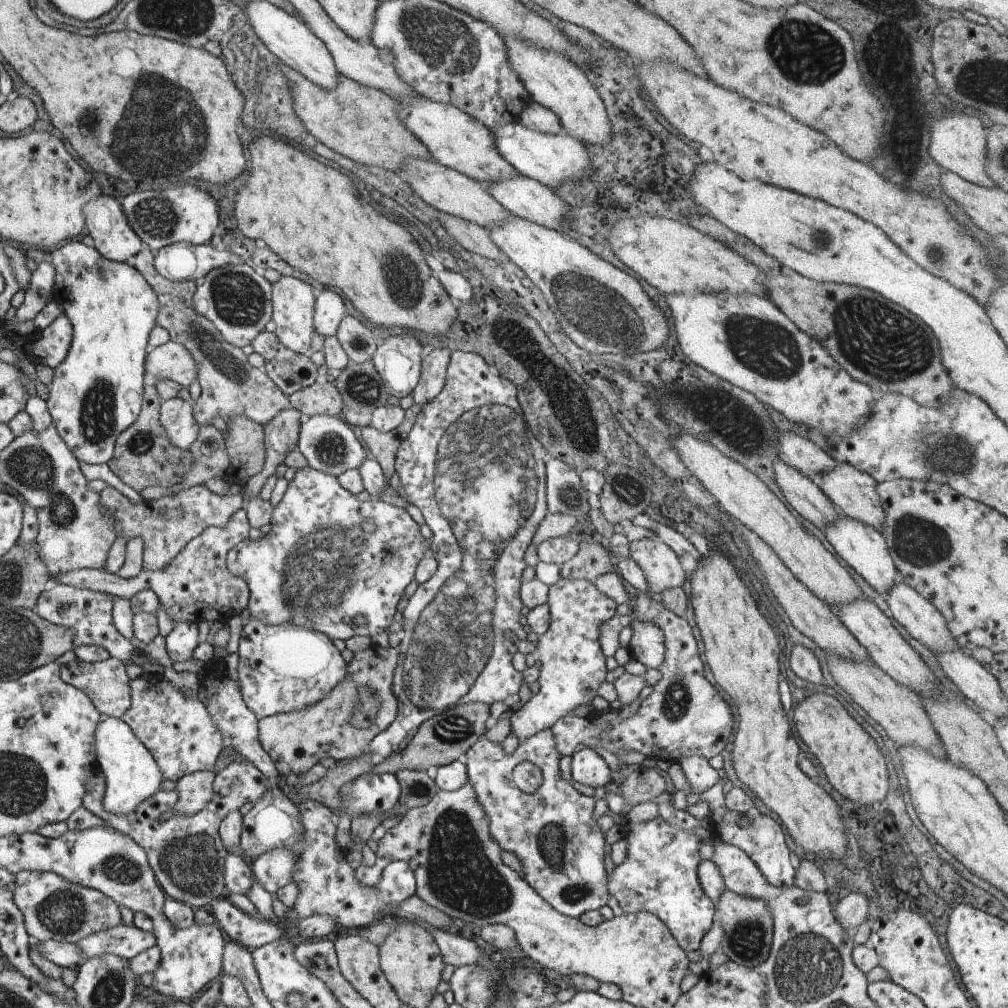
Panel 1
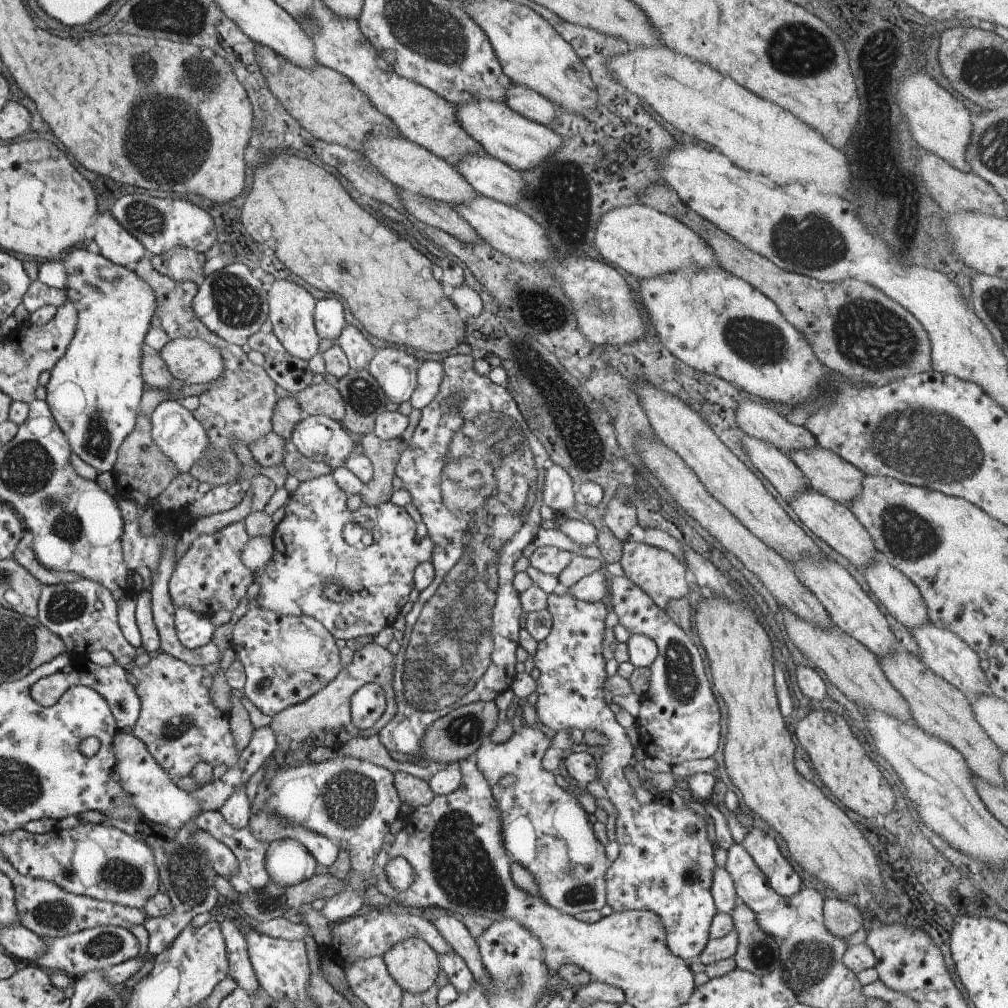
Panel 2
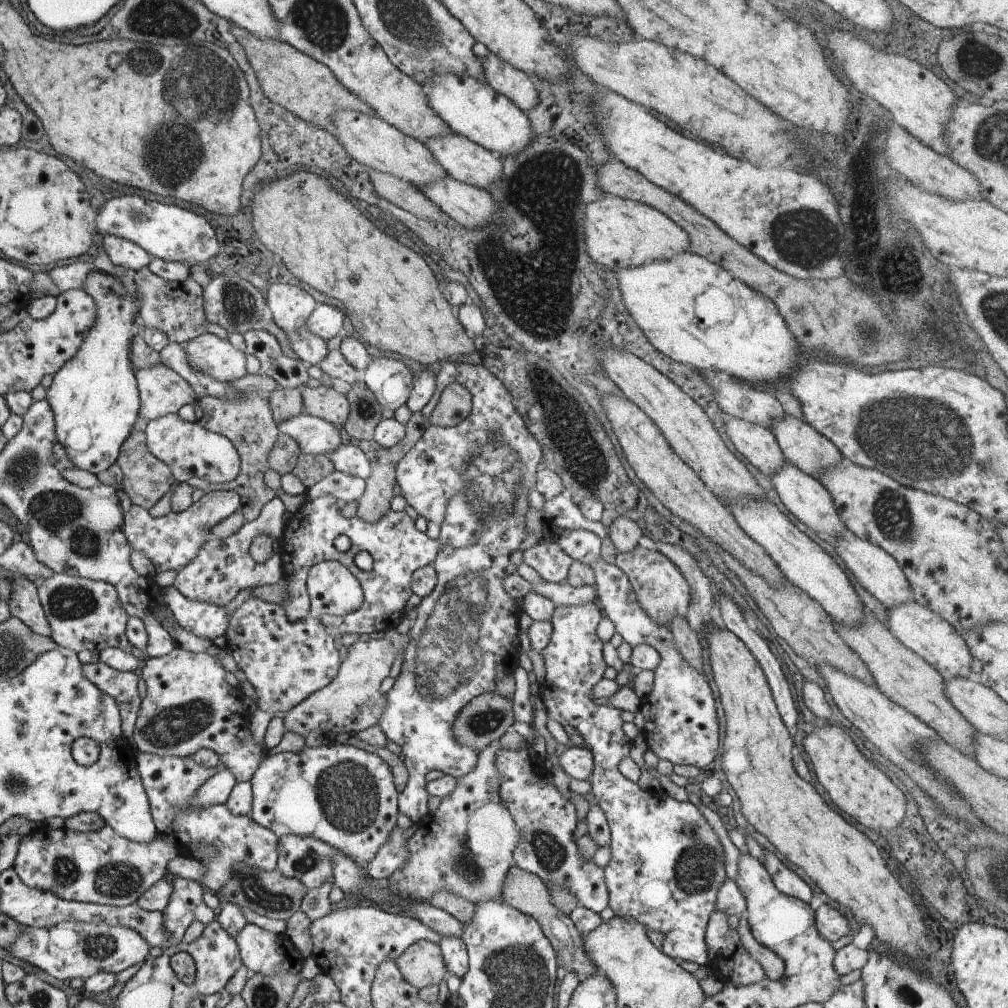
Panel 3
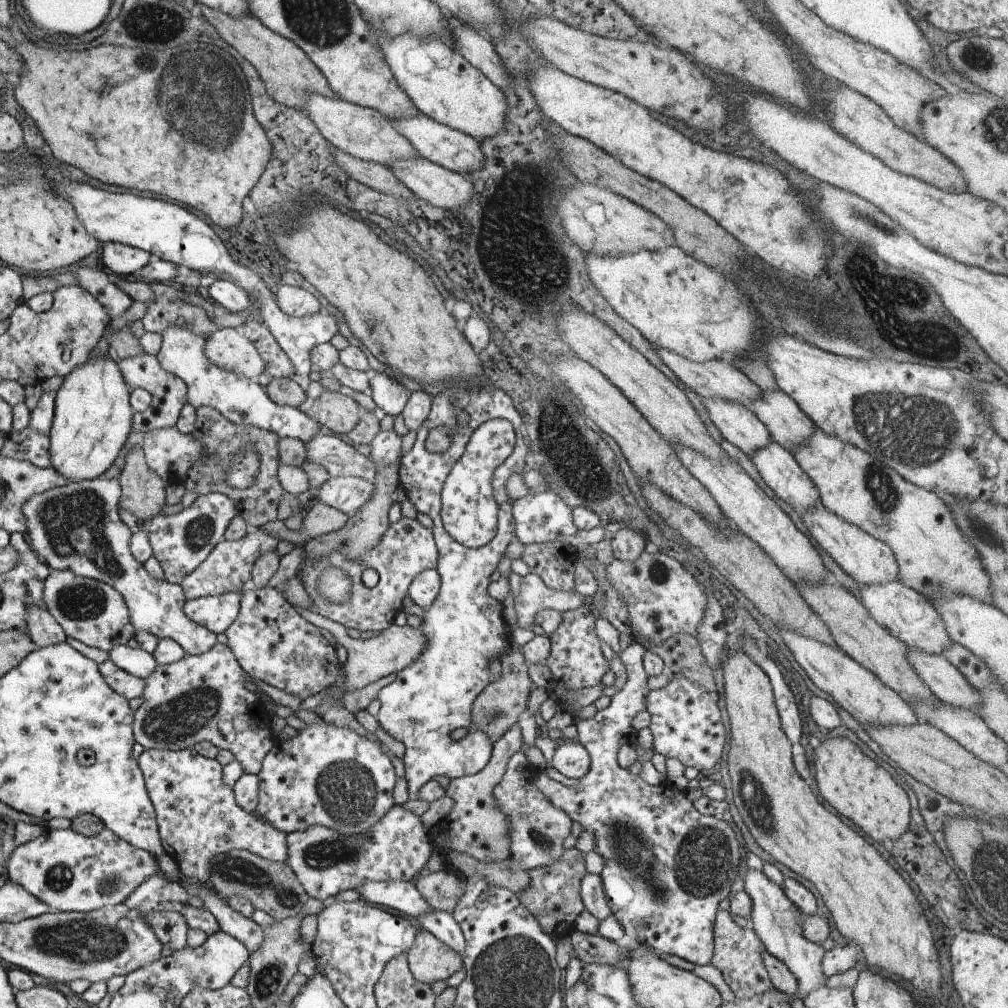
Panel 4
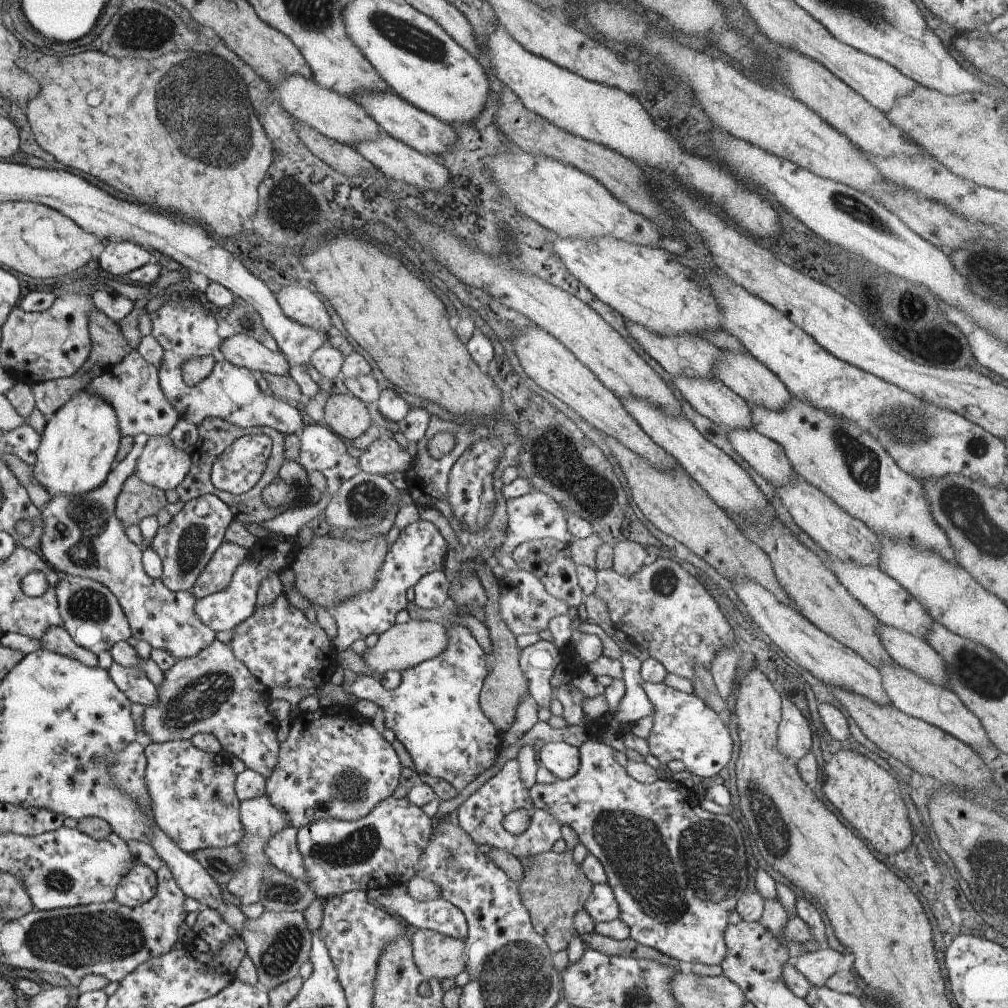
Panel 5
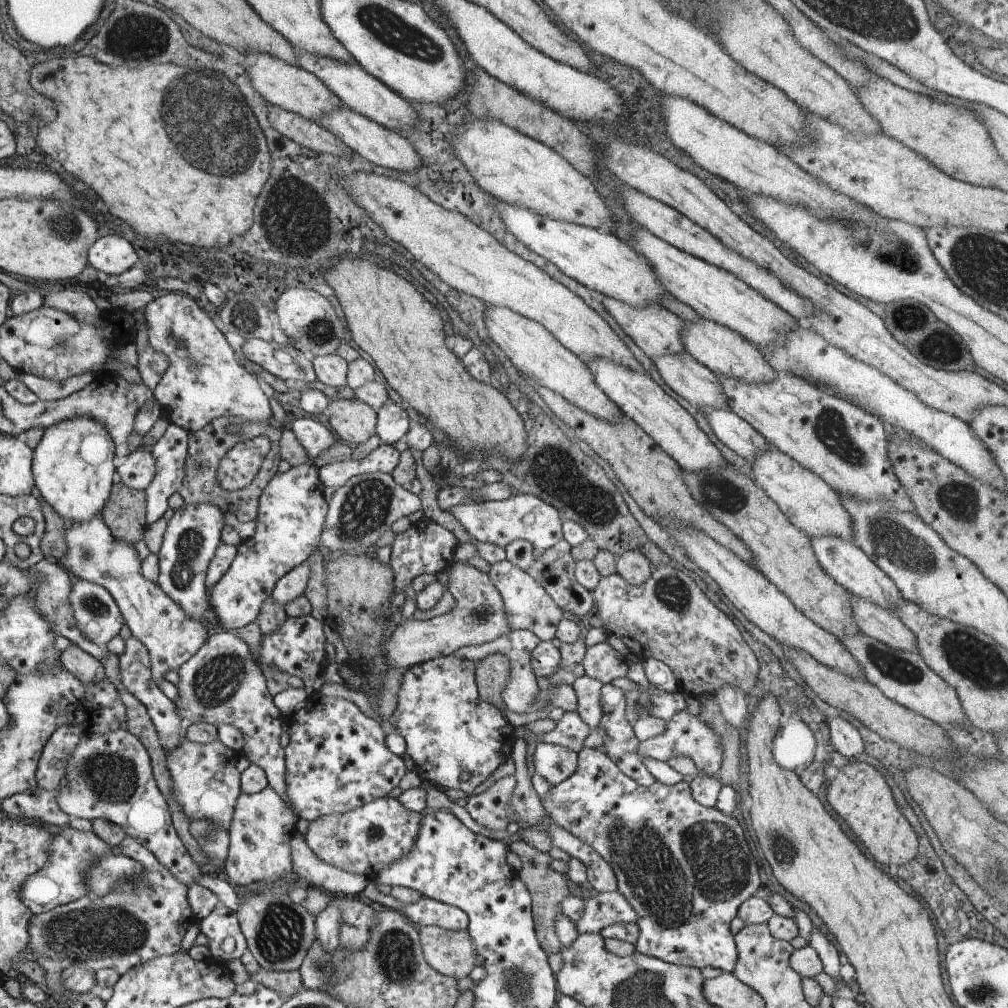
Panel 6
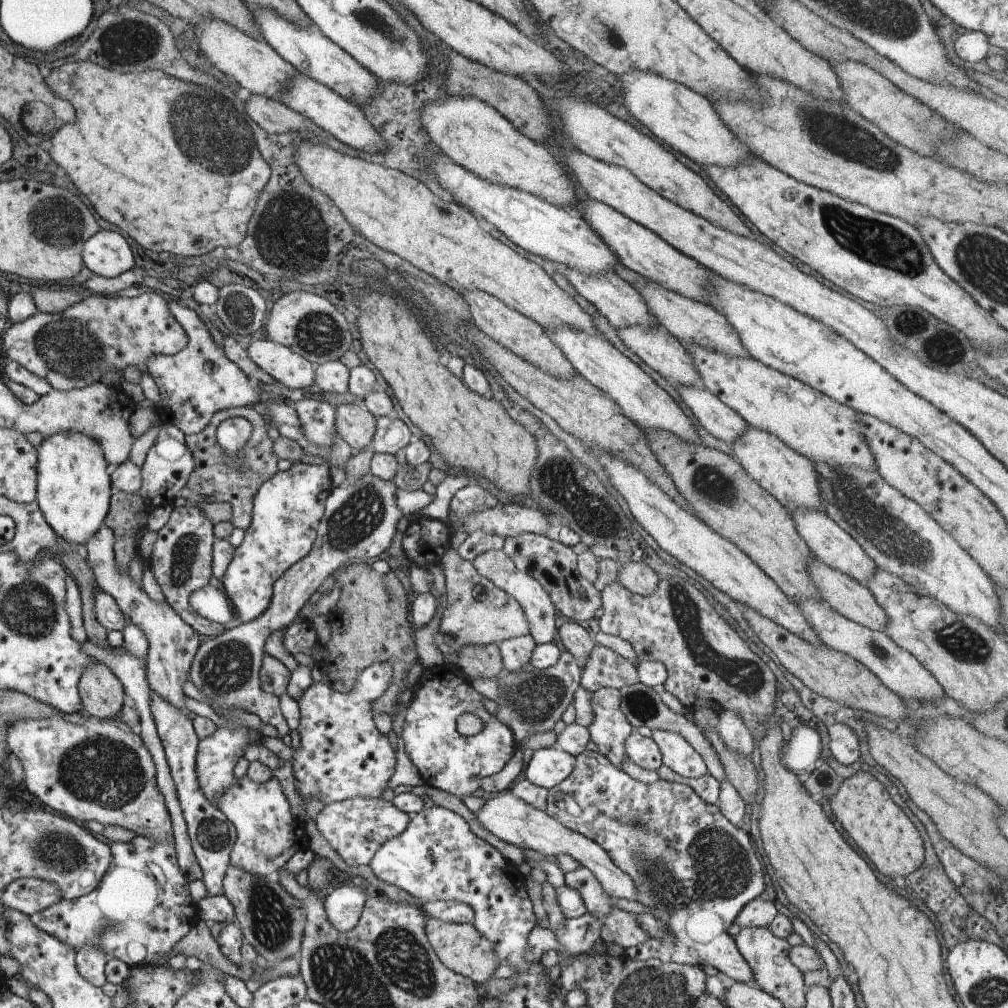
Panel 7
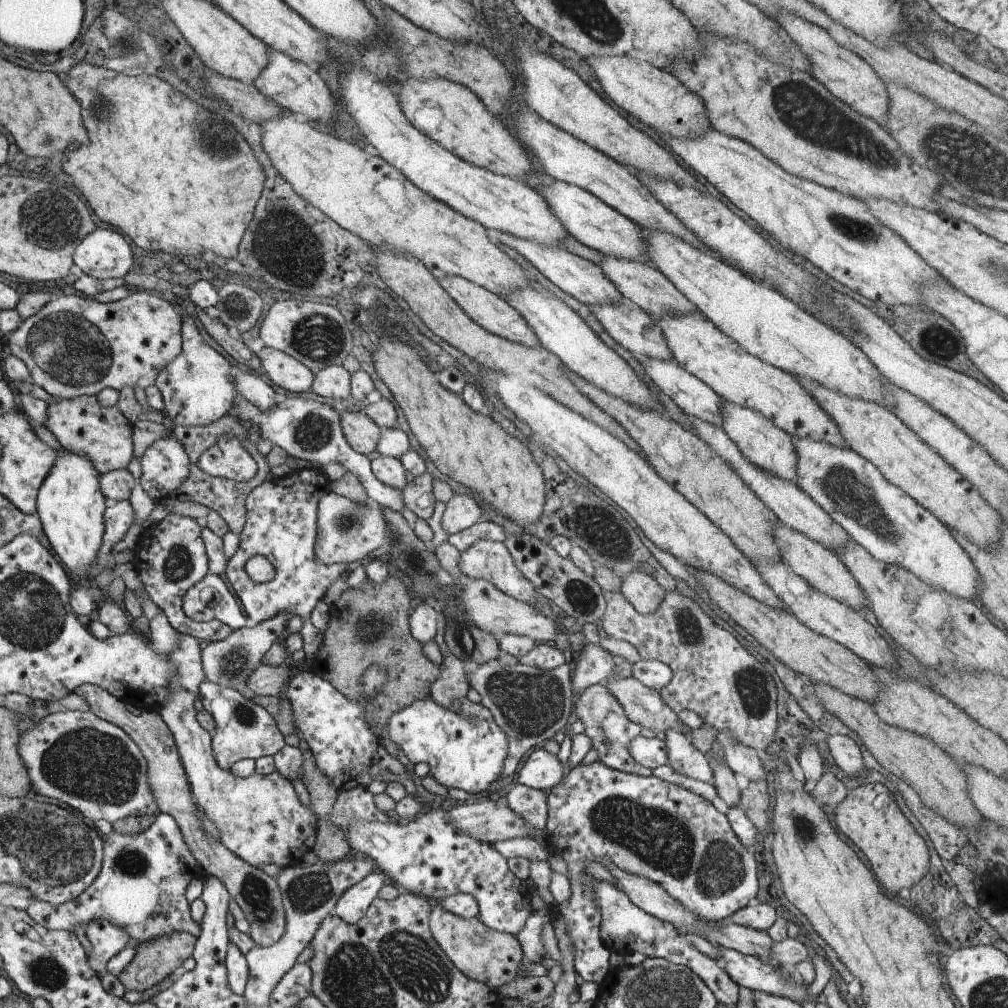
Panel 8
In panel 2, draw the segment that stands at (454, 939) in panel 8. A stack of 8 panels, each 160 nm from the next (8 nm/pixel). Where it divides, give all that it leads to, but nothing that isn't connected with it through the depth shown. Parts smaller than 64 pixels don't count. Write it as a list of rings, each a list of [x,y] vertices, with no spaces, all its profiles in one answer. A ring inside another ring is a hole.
[[[412,937],[396,943],[382,959],[390,976],[409,993],[428,990],[440,972],[434,948],[421,938]]]

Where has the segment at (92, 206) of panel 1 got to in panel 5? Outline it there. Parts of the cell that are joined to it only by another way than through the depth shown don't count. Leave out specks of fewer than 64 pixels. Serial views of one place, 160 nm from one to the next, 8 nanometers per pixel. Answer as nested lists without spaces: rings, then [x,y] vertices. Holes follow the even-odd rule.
[[[108,240],[100,249],[98,259],[100,268],[112,276],[120,276],[144,267],[150,254],[134,241]]]

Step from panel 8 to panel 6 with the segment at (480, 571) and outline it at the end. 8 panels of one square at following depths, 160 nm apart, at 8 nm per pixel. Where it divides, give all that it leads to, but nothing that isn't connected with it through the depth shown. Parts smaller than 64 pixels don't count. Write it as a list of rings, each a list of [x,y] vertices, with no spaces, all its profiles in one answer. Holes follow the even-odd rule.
[[[505,559],[490,567],[489,578],[502,597],[505,617],[509,621],[511,631],[526,629],[541,641],[551,641],[555,637],[558,623],[563,619],[563,611],[531,574]]]

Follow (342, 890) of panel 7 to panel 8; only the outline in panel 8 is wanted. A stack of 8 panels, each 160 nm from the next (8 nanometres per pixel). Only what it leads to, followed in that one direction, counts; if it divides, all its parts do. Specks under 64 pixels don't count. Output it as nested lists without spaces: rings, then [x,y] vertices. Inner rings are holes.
[[[374,872],[365,876],[360,883],[353,884],[342,894],[333,914],[348,924],[356,924],[379,896],[381,888],[390,882],[386,872]]]

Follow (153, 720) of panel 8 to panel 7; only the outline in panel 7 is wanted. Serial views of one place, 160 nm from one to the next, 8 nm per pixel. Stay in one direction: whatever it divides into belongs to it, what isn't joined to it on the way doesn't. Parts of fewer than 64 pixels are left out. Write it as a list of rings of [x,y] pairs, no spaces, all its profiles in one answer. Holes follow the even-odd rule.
[[[97,660],[87,664],[78,688],[81,708],[86,715],[100,720],[118,714],[126,697],[118,677]],[[229,865],[225,874],[223,890],[235,908],[236,922],[242,929],[246,942],[250,943],[262,960],[272,965],[290,957],[298,958],[304,942],[306,917],[297,898],[279,882],[244,872],[232,865]]]

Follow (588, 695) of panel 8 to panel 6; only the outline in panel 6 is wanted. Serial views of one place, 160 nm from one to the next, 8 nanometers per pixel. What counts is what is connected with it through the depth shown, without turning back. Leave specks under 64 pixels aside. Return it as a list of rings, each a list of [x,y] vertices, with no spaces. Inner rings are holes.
[[[611,683],[604,685],[601,690],[600,704],[603,710],[603,717],[599,730],[604,735],[604,746],[606,746],[606,754],[619,766],[619,769],[626,775],[635,780],[639,785],[648,788],[657,780],[652,773],[644,766],[643,760],[637,751],[639,739],[635,735],[633,726],[624,718],[624,710],[626,708],[625,690],[613,686]]]

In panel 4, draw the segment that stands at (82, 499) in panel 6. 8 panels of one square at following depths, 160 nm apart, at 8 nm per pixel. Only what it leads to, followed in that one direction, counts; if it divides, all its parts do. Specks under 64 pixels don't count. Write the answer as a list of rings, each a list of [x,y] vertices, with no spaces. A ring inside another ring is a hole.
[[[112,353],[103,357],[91,357],[80,367],[66,375],[56,392],[56,408],[53,426],[49,432],[49,456],[56,471],[76,484],[100,477],[112,466],[122,450],[130,430],[133,429],[134,410],[130,406],[130,387],[125,383],[124,373]]]

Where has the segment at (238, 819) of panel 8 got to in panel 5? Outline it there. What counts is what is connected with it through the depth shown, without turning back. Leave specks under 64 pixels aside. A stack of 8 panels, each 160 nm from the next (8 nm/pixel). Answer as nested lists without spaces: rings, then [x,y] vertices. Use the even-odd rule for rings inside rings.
[[[144,433],[135,436],[131,452],[117,467],[110,472],[100,487],[84,495],[53,495],[46,506],[41,506],[44,518],[44,536],[41,540],[40,555],[54,570],[60,573],[91,579],[106,586],[119,601],[129,623],[131,636],[138,641],[146,641],[154,649],[166,649],[176,659],[196,656],[201,650],[209,647],[216,639],[216,632],[201,620],[195,610],[198,599],[189,591],[174,592],[160,579],[148,576],[142,568],[142,550],[124,534],[124,524],[118,519],[116,504],[118,495],[124,490],[124,484],[137,468],[137,460],[147,443],[149,436]],[[266,794],[240,803],[240,815],[245,827],[245,839],[242,839],[238,846],[242,851],[245,864],[238,875],[231,877],[231,881],[226,885],[226,890],[235,899],[239,900],[240,906],[253,907],[261,899],[261,888],[264,885],[262,882],[265,880],[265,876],[269,874],[269,868],[272,867],[269,858],[266,856],[265,848],[268,847],[268,842],[274,835],[280,834],[288,826],[288,818],[270,802]]]

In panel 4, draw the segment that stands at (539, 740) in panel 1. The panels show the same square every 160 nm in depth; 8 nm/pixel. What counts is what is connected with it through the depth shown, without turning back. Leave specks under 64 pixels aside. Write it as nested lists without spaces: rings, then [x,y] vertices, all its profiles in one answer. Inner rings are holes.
[[[524,752],[514,753],[508,761],[502,780],[494,786],[493,792],[496,806],[500,806],[500,812],[509,819],[511,858],[526,872],[560,860],[560,856],[565,851],[562,844],[565,837],[571,834],[570,827],[573,821],[536,788],[534,782],[537,774],[538,770],[527,763]],[[585,873],[581,882],[581,898],[585,909],[599,921],[612,915],[601,875]]]

